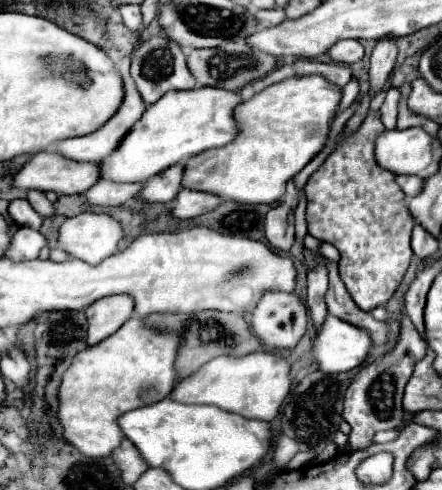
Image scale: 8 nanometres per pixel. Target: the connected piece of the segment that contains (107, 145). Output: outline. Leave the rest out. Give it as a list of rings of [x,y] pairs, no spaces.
[[[123,76],[125,82],[125,98],[119,112],[97,132],[61,140],[55,148],[57,154],[65,154],[65,158],[73,158],[75,162],[101,162],[105,160],[121,142],[121,138],[129,132],[129,128],[139,120],[145,110],[141,96],[135,90],[131,76]]]

